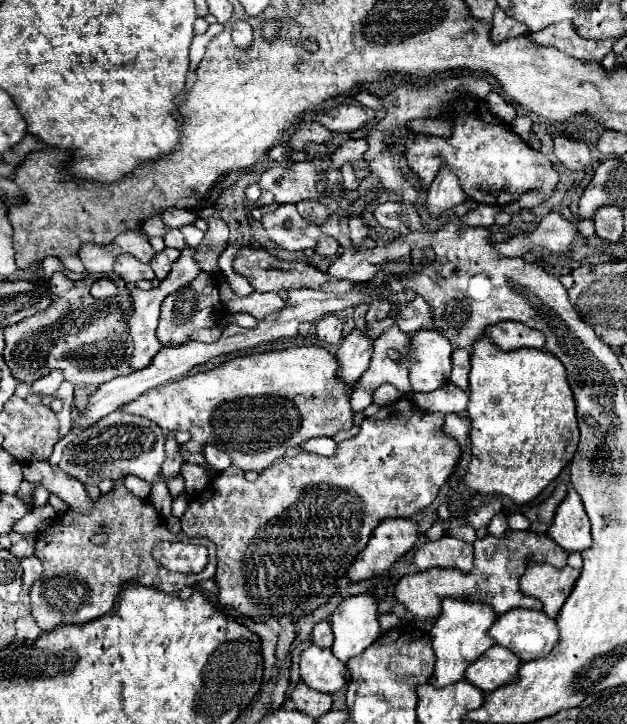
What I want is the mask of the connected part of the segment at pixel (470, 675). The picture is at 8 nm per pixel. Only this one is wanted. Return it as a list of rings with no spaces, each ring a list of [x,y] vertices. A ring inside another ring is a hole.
[[[492,646],[472,666],[468,666],[466,680],[484,692],[492,692],[516,682],[520,678],[518,668],[520,658],[512,650],[504,646]]]

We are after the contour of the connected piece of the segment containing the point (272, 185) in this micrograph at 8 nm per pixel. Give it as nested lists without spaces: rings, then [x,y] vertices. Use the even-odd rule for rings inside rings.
[[[292,162],[288,166],[268,168],[260,178],[260,188],[270,190],[278,204],[286,204],[286,202],[296,204],[306,198],[318,198],[318,190],[316,190],[318,180],[320,180],[320,172],[312,162]]]

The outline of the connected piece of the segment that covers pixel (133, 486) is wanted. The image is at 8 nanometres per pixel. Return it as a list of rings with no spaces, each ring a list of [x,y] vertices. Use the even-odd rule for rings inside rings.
[[[132,474],[124,476],[124,486],[126,486],[132,494],[136,494],[138,498],[148,498],[148,496],[150,496],[150,488],[152,488],[150,482],[144,482],[142,478],[136,478],[136,476],[132,476]]]

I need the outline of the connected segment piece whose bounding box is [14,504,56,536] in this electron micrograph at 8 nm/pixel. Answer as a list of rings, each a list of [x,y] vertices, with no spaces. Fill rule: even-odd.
[[[50,504],[38,506],[36,510],[28,512],[24,518],[20,518],[16,522],[14,530],[24,534],[24,536],[36,536],[36,534],[40,534],[40,530],[48,528],[48,522],[52,522],[54,516],[56,516],[56,512],[54,512],[54,508]]]

